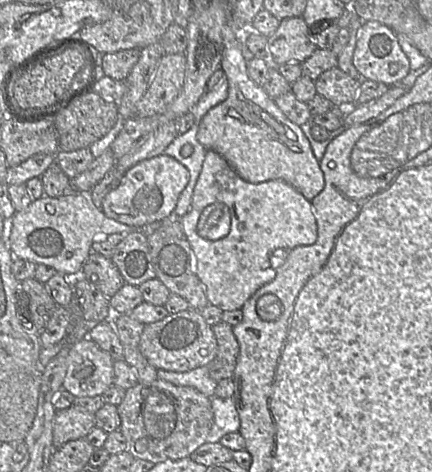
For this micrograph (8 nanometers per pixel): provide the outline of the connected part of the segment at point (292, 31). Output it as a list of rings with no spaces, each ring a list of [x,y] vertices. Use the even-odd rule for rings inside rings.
[[[302,17],[280,20],[275,33],[268,37],[270,63],[302,63],[317,49],[310,35],[310,28]]]

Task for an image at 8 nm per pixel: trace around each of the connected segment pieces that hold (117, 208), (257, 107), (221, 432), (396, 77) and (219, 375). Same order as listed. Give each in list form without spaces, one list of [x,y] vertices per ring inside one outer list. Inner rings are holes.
[[[161,154],[143,160],[128,169],[118,187],[104,197],[102,211],[108,218],[141,228],[170,216],[189,180],[188,169],[169,155]]]
[[[230,6],[230,23],[225,25],[222,30],[222,39],[223,39],[223,52],[221,60],[221,69],[224,71],[227,81],[228,81],[228,96],[227,98],[219,103],[218,105],[211,108],[200,120],[198,124],[197,140],[202,144],[207,151],[212,150],[220,154],[227,163],[232,167],[232,169],[245,181],[250,183],[261,183],[269,180],[283,180],[286,183],[293,186],[297,191],[299,191],[307,200],[311,202],[324,188],[325,180],[324,175],[321,170],[319,161],[316,159],[311,145],[303,133],[300,126],[290,121],[284,113],[279,109],[274,100],[263,90],[263,88],[257,85],[248,75],[247,72],[247,60],[242,54],[242,44],[245,43],[245,34],[249,30],[237,29],[232,25],[231,17],[231,6]]]
[[[213,396],[211,406],[214,413],[214,424],[206,443],[218,443],[224,435],[239,431],[240,418],[232,397],[221,399]]]
[[[377,21],[362,23],[356,40],[353,65],[364,79],[388,86],[400,83],[411,70],[409,59],[401,49],[396,33]]]
[[[220,322],[211,327],[217,341],[218,351],[216,357],[206,367],[210,377],[219,383],[223,379],[233,377],[239,344],[233,333],[233,326]]]

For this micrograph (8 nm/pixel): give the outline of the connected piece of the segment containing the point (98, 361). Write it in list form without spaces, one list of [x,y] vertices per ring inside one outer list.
[[[82,339],[70,347],[62,389],[77,398],[101,396],[114,385],[114,363],[94,341]]]

